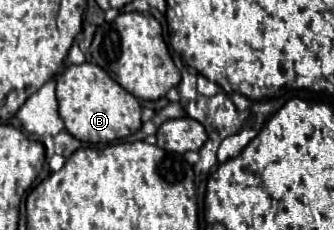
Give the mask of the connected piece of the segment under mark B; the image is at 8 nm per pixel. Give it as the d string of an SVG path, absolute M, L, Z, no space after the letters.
M79 64L67 66L57 80L57 102L59 116L65 122L69 134L81 142L107 144L113 140L127 138L141 128L141 104L139 100L121 88L101 66Z

